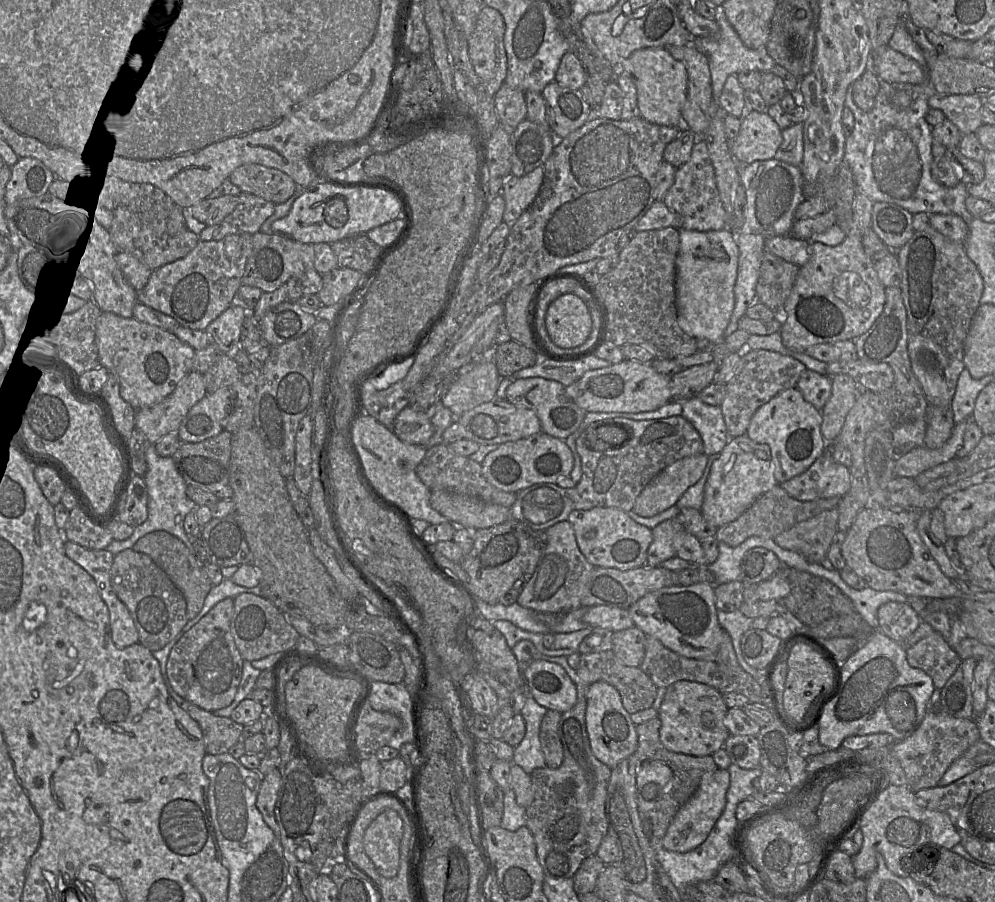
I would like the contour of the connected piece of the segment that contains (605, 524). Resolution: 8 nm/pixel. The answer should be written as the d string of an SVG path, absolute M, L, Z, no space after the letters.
M592 508L572 511L567 521L572 525L579 550L594 567L628 570L644 566L652 531L631 519L618 508Z

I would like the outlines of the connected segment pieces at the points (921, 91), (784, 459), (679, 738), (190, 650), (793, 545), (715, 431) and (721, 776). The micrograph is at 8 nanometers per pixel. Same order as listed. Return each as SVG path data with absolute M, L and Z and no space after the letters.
M880 80L880 89L870 111L863 111L855 104L852 85L847 90L845 106L853 113L854 127L846 136L843 161L853 173L856 192L867 195L873 202L896 204L912 214L955 214L969 225L974 216L965 205L969 195L966 185L960 182L954 187L946 187L931 173L933 137L926 113L930 108L928 99L936 91L928 80L914 85L911 104L898 108L891 103L894 87L896 85Z
M795 387L779 392L760 406L753 414L746 434L754 442L770 447L774 477L778 484L782 484L805 472L827 449L821 423L821 411L807 402Z
M680 680L666 688L658 710L660 740L666 749L693 756L713 755L724 746L730 733L725 726L728 707L723 694L707 684Z
M234 598L218 602L184 633L170 651L166 663L167 679L173 690L183 699L210 712L232 703L242 678L244 659L236 647L230 628L233 609Z
M831 509L777 535L773 540L781 548L796 552L808 562L821 563L838 532L838 509Z
M697 396L681 400L682 417L697 430L703 441L703 453L720 454L729 436L720 406L708 405Z
M717 768L705 774L691 798L678 810L663 838L663 848L675 852L687 852L702 844L726 805L726 794L730 784L727 769Z

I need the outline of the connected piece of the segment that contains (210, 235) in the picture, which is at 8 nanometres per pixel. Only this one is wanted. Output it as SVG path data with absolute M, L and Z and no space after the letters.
M241 192L235 209L220 223L205 227L199 234L200 241L221 240L234 233L255 234L275 209L273 202L259 196Z

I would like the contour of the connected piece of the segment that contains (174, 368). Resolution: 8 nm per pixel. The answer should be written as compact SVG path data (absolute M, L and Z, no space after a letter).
M101 312L97 318L96 346L100 366L115 375L121 397L135 410L163 401L192 369L195 353L172 331L111 312Z

